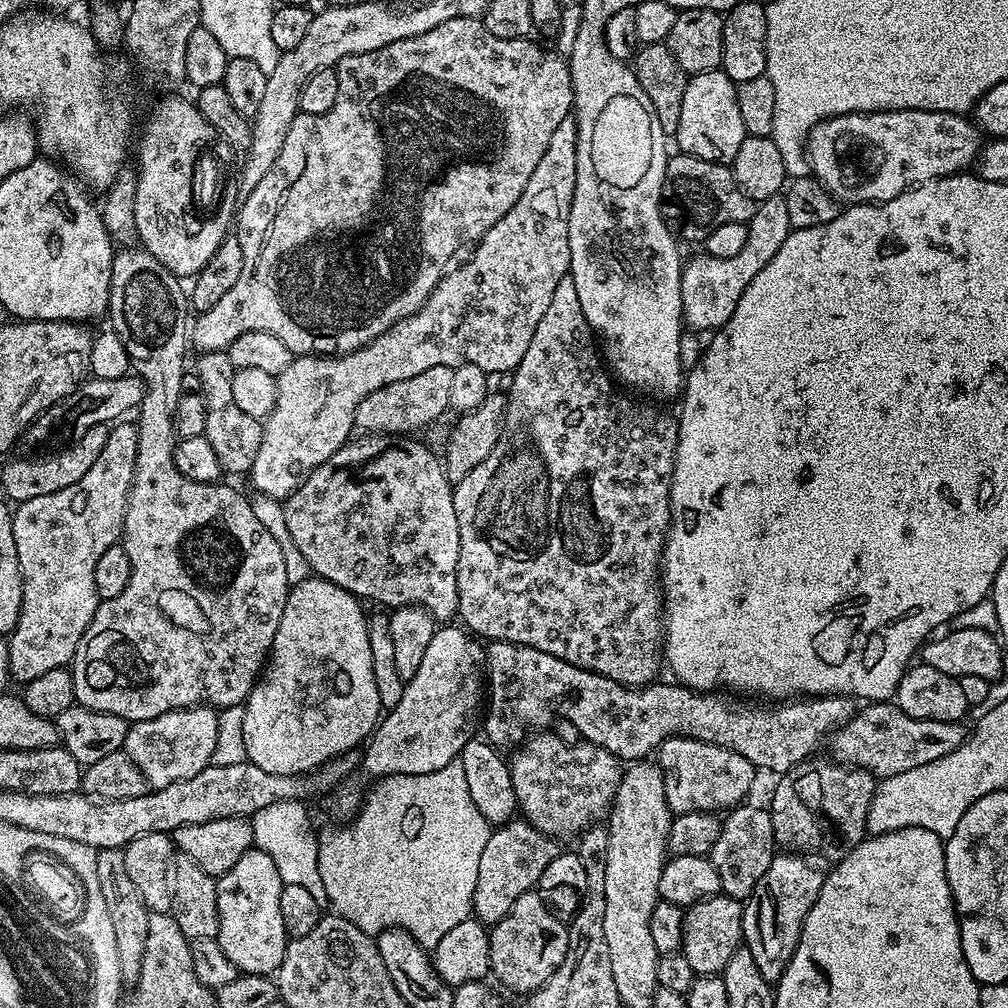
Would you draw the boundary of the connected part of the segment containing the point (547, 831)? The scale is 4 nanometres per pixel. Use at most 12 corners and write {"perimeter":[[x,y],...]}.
{"perimeter":[[552,730],[510,760],[523,819],[557,842],[611,813],[622,761]]}

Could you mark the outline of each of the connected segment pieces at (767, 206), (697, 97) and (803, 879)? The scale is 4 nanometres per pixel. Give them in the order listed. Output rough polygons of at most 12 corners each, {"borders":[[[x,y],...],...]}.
{"borders":[[[783,198],[763,201],[742,254],[681,267],[684,323],[723,328],[758,270],[794,231]],[[723,70],[689,75],[674,137],[685,156],[735,160],[745,135]],[[777,854],[744,904],[743,943],[779,982],[825,873]]]}

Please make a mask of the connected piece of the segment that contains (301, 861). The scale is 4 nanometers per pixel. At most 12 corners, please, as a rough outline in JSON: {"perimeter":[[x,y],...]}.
{"perimeter":[[282,800],[250,818],[253,845],[285,885],[329,903],[319,835],[303,801]]}

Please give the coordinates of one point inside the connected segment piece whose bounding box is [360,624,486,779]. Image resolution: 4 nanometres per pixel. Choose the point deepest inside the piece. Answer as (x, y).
(437, 715)

